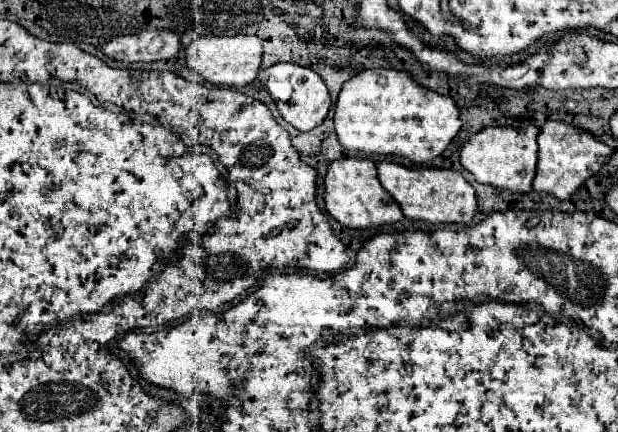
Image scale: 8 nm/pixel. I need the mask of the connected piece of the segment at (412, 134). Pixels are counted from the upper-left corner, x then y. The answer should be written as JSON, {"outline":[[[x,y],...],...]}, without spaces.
{"outline":[[[369,68],[349,78],[339,92],[333,120],[339,142],[347,150],[395,154],[415,164],[439,156],[463,124],[453,98],[423,88],[409,72],[395,68]]]}

